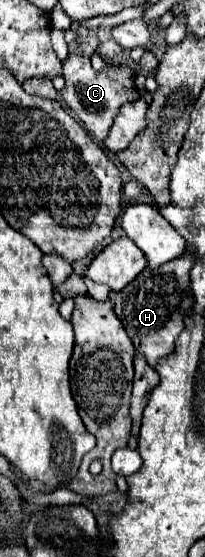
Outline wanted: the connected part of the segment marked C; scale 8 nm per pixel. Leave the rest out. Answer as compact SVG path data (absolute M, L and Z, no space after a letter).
M70 54L62 62L62 68L64 68L64 80L66 80L62 98L66 106L84 122L86 130L102 142L108 136L108 130L120 106L126 102L134 102L138 98L132 68L130 66L110 66L110 68L104 68L102 72L96 72L90 66L90 56L80 56L80 54Z

